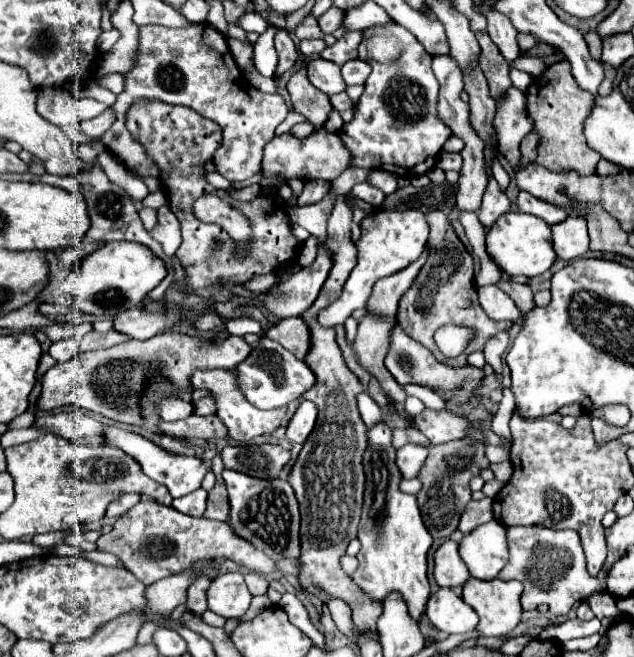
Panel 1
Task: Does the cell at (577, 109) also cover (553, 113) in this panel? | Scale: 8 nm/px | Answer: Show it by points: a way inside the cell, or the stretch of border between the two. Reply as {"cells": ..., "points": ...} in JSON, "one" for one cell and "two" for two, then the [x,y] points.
{"cells":"one","points":[[564,118]]}

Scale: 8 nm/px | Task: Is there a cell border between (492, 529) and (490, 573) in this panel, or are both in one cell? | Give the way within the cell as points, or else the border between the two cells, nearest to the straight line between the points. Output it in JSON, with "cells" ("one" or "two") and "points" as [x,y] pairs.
{"cells":"one","points":[[487,570]]}

